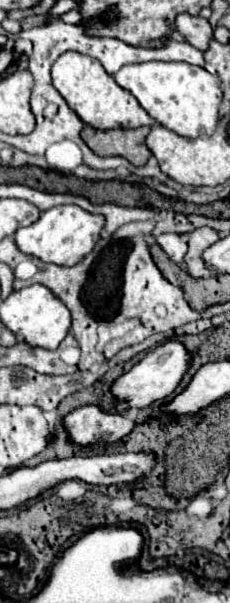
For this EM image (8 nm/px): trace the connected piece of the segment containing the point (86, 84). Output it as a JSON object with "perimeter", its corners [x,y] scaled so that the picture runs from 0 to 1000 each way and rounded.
{"perimeter":[[[317,83],[265,90],[222,113],[222,129],[230,129],[230,143],[291,166],[300,179],[317,179],[335,192],[404,212],[474,216],[474,212],[604,212],[604,209],[674,206],[674,199],[613,179],[596,163],[543,146],[526,146],[491,133],[491,126],[457,119],[439,103],[396,93]]]}

